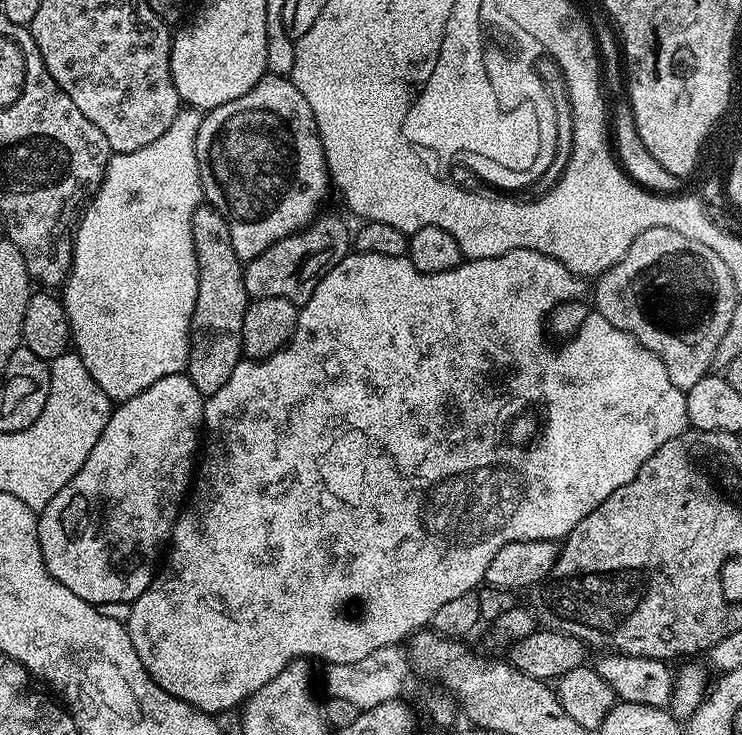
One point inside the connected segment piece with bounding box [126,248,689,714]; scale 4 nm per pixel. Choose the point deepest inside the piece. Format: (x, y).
(366, 473)

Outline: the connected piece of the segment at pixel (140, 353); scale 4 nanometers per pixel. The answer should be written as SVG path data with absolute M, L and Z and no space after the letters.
M181 107L174 122L170 122L166 134L162 134L162 138L157 138L155 142L150 142L150 146L142 146L142 150L133 152L117 152L109 155L100 189L95 196L91 197L90 203L83 209L74 228L72 265L62 285L62 293L64 292L62 303L72 331L71 343L74 345L75 352L82 358L82 362L86 362L86 370L90 370L90 378L94 378L94 382L98 382L98 386L102 386L104 393L114 402L134 398L142 394L142 390L154 386L158 378L181 375L188 367L188 331L194 314L194 302L200 296L200 267L196 264L192 219L196 209L201 207L204 200L204 188L200 184L200 171L196 157L196 135L203 121L201 109Z

